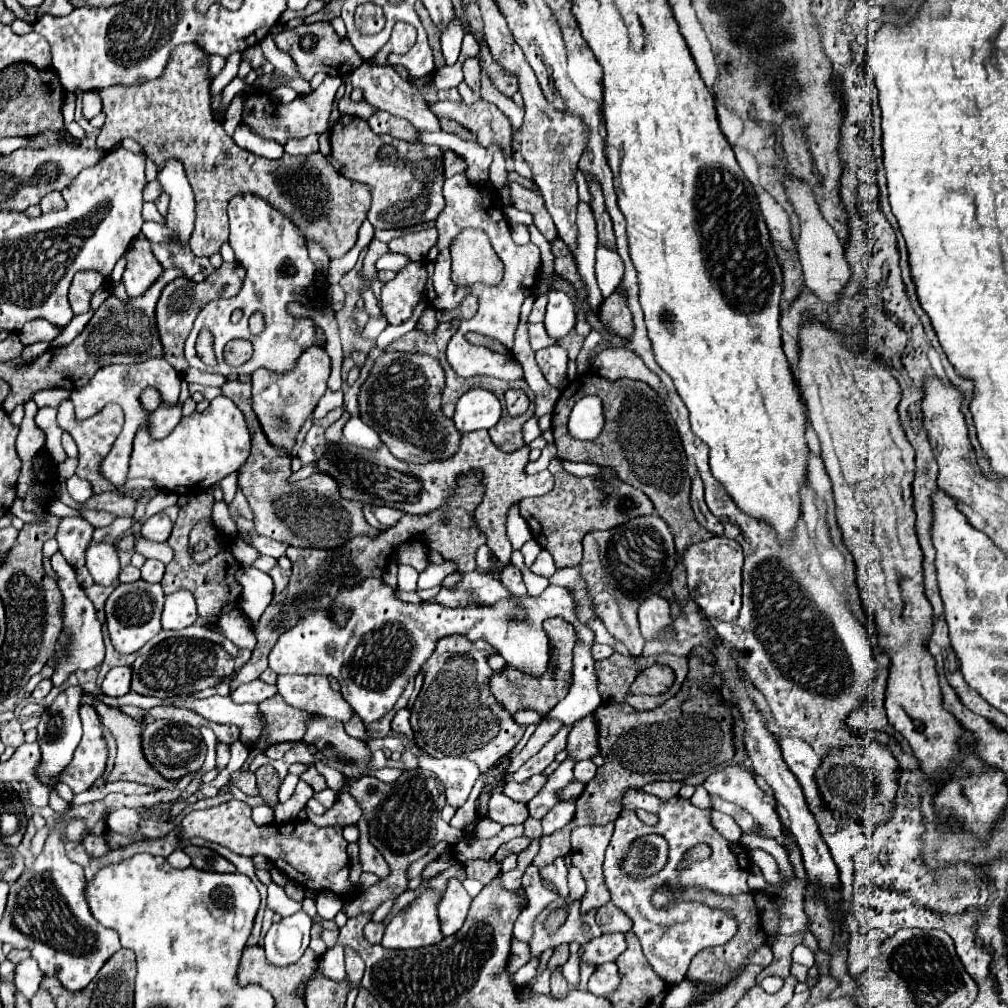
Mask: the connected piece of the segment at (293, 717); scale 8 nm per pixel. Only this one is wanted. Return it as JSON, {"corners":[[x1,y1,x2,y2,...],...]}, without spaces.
{"corners":[[273,695,267,701,259,703,263,717,267,717,267,729,263,737,259,739,257,747,265,747,271,743,283,743,283,741,301,741,309,723,309,717,315,713,307,713,297,707,277,707,287,705,283,697]]}

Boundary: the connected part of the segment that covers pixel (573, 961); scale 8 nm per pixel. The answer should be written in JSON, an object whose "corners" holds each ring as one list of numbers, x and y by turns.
{"corners":[[571,942,569,948,571,951,569,960,562,966,563,975,569,984,578,985,580,973,577,951,579,950,579,944,577,942]]}

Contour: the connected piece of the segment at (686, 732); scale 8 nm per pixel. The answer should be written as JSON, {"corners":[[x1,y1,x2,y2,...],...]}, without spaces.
{"corners":[[689,657,688,668,679,693,665,701,663,707,641,713,627,703,605,703,597,709,599,749,605,765,597,769,597,775,585,785,585,791,575,801,575,819,553,835,543,835,539,839,539,853,535,855,533,865,541,869,555,857,563,857,571,849,569,835,575,827,615,821,627,789,639,789,653,781,683,781,691,775,709,771,735,755,731,745,731,711,725,709,715,695,703,691,703,685,713,673,711,665,699,661,699,657]]}

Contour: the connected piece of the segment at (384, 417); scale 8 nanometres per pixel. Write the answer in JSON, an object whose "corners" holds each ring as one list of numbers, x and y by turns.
{"corners":[[383,353,375,359,369,377,359,389,357,401,359,401,359,415,363,423,367,423,371,429,377,431,381,441,389,447,389,451,407,463,429,463,429,461,441,461,451,457,459,449,461,433,455,429,453,421,449,417,441,415,441,391,445,387,445,375,443,367,437,359,429,355,419,353]]}

